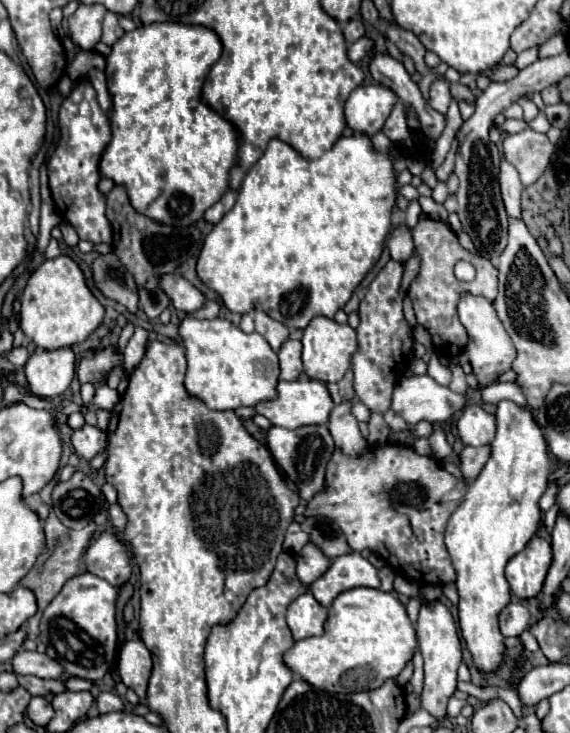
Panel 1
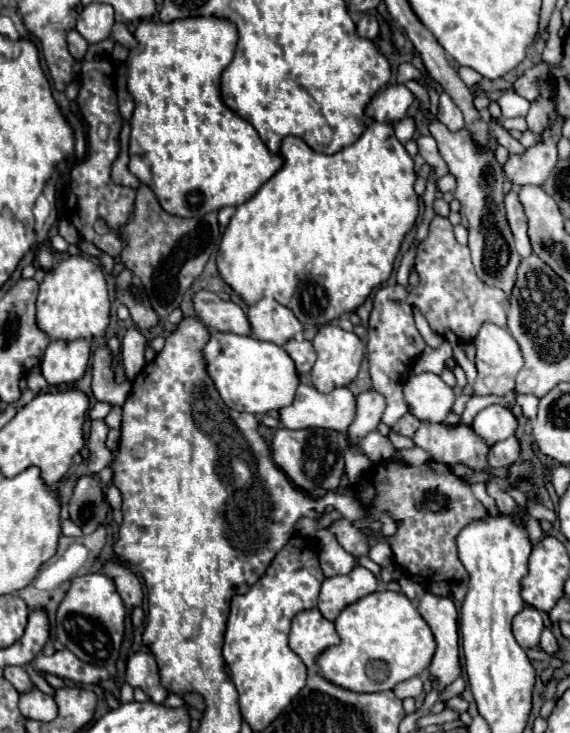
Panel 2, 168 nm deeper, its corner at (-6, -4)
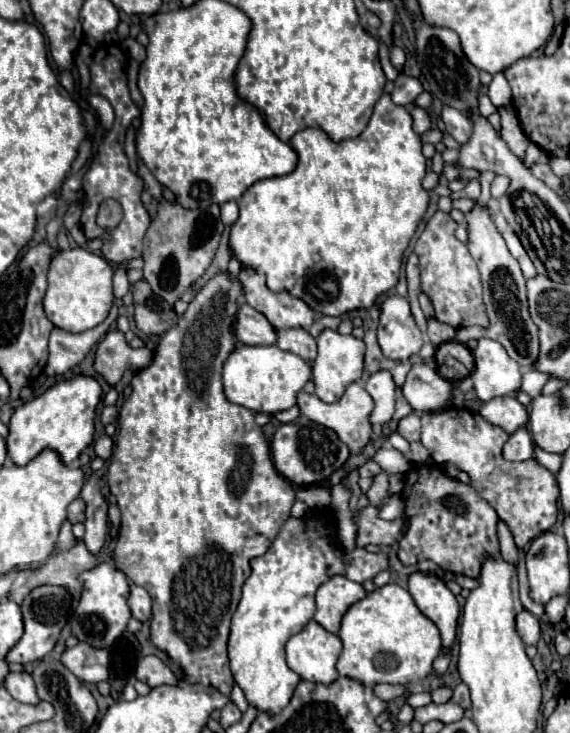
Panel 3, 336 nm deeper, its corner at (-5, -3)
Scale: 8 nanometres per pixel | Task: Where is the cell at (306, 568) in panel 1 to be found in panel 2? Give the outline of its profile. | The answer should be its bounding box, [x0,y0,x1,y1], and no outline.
[316,535,356,577]

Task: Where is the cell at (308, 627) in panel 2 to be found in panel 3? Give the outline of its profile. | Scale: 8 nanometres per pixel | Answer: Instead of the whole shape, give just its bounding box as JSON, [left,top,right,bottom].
[287,620,341,686]

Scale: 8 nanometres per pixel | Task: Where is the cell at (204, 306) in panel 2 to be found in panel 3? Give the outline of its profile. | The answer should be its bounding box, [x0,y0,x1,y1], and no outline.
[233,302,277,346]

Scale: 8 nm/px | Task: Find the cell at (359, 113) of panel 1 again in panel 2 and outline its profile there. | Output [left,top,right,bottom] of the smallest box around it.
[366,85,414,125]

